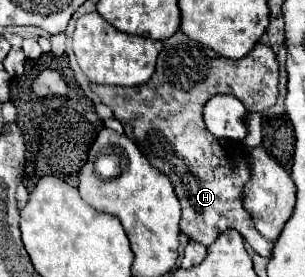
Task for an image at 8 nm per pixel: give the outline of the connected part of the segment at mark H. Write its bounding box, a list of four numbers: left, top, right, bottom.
[93,31,279,257]

